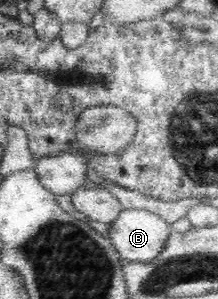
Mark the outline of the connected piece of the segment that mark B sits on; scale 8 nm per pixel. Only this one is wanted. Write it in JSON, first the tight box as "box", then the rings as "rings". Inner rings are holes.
{"box":[109,208,172,262],"rings":[[[124,208],[117,218],[109,224],[109,239],[117,247],[117,251],[125,262],[151,262],[157,258],[172,233],[172,224],[161,216],[143,208]]]}

